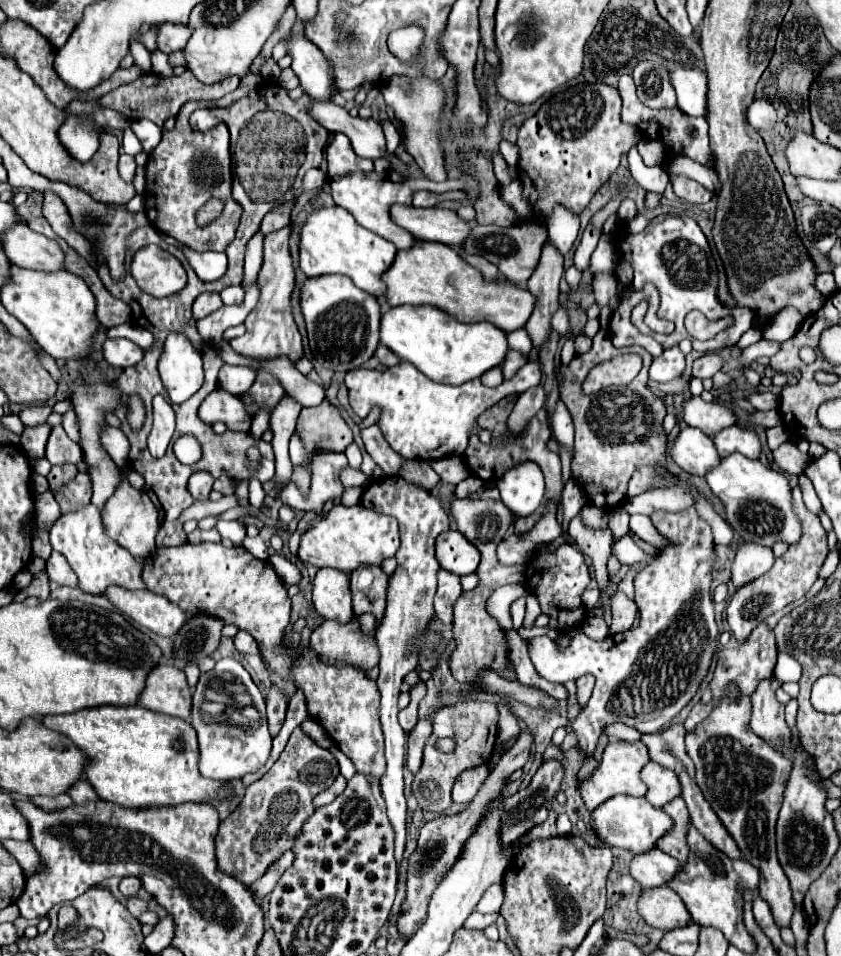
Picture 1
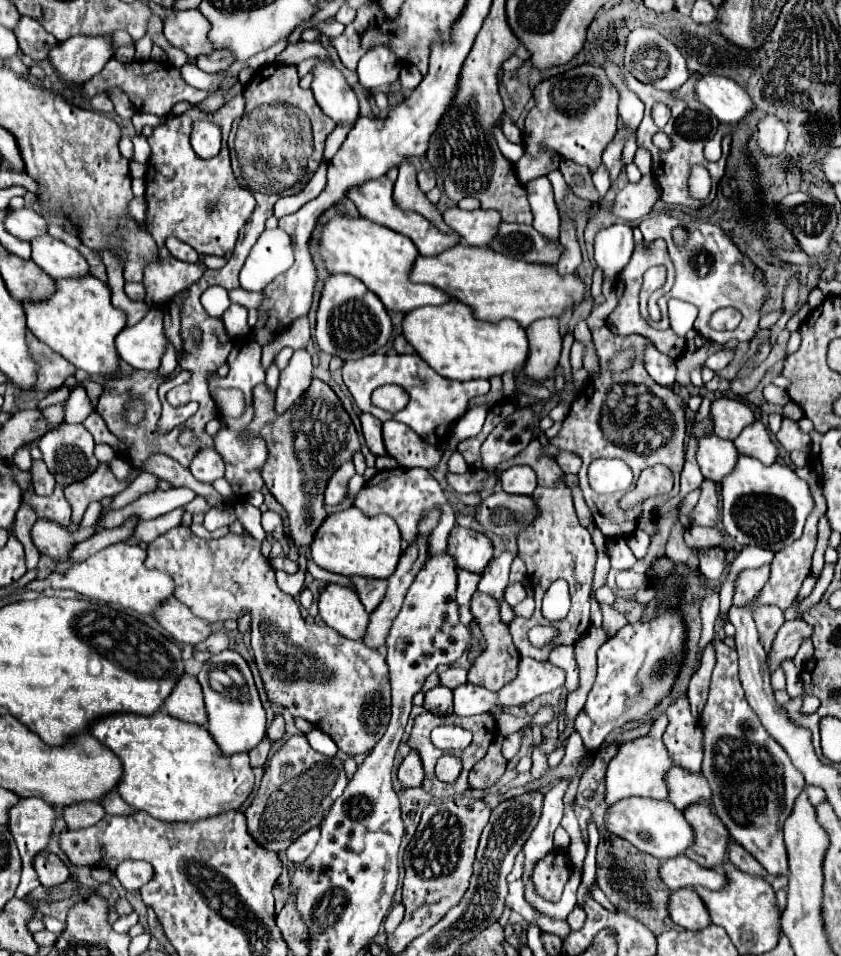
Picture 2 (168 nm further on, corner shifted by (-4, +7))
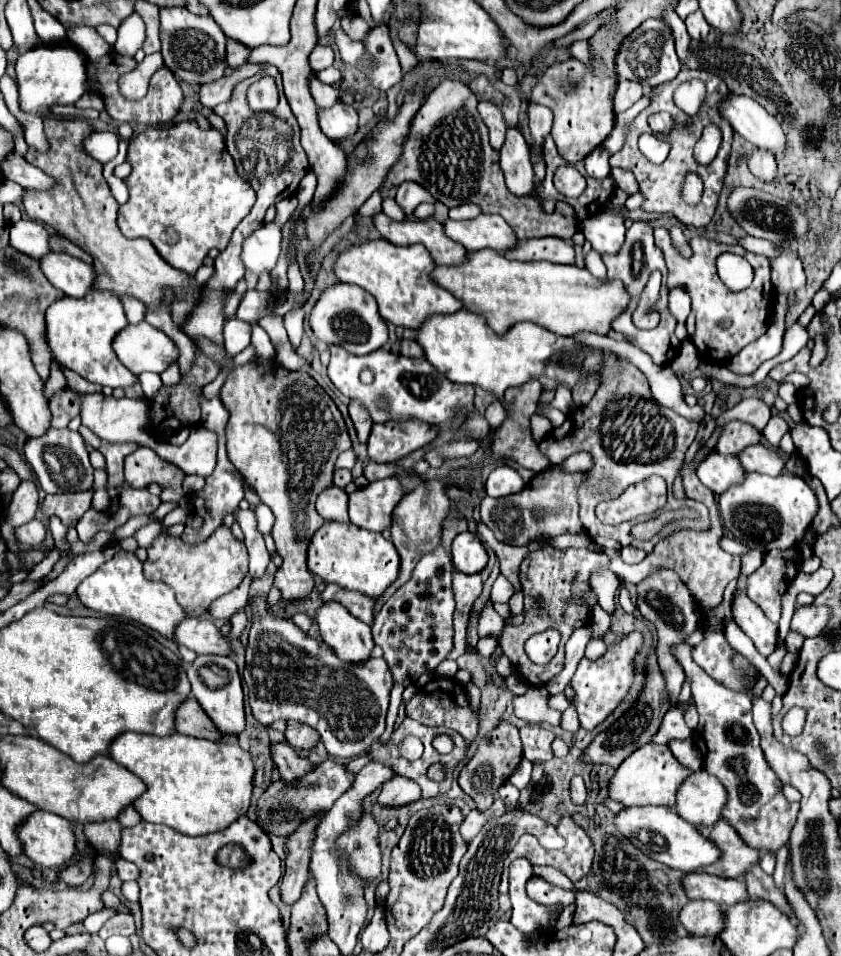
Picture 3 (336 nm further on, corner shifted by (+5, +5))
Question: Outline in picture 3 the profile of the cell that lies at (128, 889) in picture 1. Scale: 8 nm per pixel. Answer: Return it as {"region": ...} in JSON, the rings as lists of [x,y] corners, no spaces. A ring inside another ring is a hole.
{"region":[[[116,860],[116,868],[120,880],[136,880],[140,876],[140,870],[136,870],[136,866],[128,860]]]}

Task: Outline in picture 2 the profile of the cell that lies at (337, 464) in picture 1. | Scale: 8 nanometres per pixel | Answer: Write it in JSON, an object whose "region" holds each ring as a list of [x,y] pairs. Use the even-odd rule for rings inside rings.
{"region":[[[347,460],[345,464],[341,464],[335,470],[335,474],[331,476],[331,480],[327,482],[327,488],[325,488],[325,504],[333,506],[333,504],[339,504],[345,498],[347,482],[353,474],[355,474],[355,466],[353,466],[351,460]]]}

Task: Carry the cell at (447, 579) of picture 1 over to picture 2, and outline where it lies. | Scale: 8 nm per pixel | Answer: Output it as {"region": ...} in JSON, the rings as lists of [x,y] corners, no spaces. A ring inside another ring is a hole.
{"region":[[[457,568],[457,596],[455,596],[455,600],[459,604],[461,624],[465,624],[465,626],[473,620],[473,616],[469,612],[469,600],[473,596],[473,592],[477,590],[477,580],[479,580],[479,574]]]}

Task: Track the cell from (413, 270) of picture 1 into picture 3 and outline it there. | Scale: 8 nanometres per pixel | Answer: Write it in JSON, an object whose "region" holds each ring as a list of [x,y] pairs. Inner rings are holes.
{"region":[[[492,248],[468,252],[466,262],[460,266],[438,266],[432,278],[460,298],[466,310],[484,316],[496,334],[504,334],[516,322],[528,320],[560,336],[574,336],[576,332],[608,336],[612,322],[630,302],[630,294],[620,280],[600,280],[578,266],[508,260]]]}

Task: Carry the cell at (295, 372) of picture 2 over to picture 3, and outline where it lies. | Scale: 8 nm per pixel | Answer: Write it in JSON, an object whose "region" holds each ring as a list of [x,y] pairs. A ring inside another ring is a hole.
{"region":[[[296,308],[296,310],[292,310],[292,312],[288,312],[286,316],[284,316],[284,328],[286,328],[286,332],[288,332],[288,338],[290,338],[290,342],[294,344],[294,348],[298,348],[298,344],[300,344],[300,338],[302,338],[302,322],[304,322],[304,310],[302,308]]]}

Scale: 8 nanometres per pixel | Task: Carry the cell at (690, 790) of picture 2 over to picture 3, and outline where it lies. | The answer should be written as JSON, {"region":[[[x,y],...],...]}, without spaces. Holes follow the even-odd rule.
{"region":[[[698,770],[680,788],[676,812],[694,826],[712,826],[722,818],[726,802],[726,788],[706,770]]]}

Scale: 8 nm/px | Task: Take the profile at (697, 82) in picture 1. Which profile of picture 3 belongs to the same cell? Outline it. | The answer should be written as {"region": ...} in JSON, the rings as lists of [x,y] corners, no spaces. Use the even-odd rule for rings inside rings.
{"region":[[[730,94],[720,104],[720,114],[756,148],[772,152],[776,158],[786,150],[786,136],[780,122],[766,112],[764,106],[748,96]]]}

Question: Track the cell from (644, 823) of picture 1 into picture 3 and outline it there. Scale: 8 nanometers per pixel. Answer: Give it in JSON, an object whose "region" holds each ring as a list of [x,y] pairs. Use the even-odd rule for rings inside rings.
{"region":[[[642,806],[642,808],[624,808],[616,816],[616,828],[644,854],[650,858],[682,870],[684,874],[698,872],[704,866],[714,864],[720,858],[720,850],[710,838],[704,838],[692,824],[682,820],[676,810],[666,806]]]}

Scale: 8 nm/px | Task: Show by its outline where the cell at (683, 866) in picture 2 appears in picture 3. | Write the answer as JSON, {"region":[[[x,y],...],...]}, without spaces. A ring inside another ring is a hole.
{"region":[[[696,872],[684,876],[684,886],[688,886],[690,900],[712,900],[720,906],[732,906],[750,900],[744,880],[726,880],[706,872]]]}

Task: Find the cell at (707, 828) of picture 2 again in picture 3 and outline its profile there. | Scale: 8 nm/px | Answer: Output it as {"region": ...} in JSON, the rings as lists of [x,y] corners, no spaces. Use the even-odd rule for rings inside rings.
{"region":[[[720,820],[712,830],[698,828],[706,838],[712,838],[716,846],[720,846],[720,862],[714,862],[712,866],[706,866],[704,872],[720,876],[720,878],[744,878],[754,864],[760,860],[760,852],[756,848],[750,848],[740,834],[728,826],[728,822]]]}

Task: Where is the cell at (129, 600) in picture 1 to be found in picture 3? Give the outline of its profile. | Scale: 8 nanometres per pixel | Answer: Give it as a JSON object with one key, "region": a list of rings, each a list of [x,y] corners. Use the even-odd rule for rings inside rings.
{"region":[[[190,616],[184,622],[180,622],[180,628],[176,628],[176,642],[184,644],[196,654],[218,654],[218,656],[232,654],[232,642],[226,640],[220,634],[220,630],[212,624],[212,620],[206,618]]]}

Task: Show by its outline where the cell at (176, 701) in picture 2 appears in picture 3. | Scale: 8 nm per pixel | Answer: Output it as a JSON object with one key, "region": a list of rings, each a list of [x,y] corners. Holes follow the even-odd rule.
{"region":[[[188,698],[180,710],[176,710],[176,732],[192,738],[204,738],[204,740],[220,740],[224,734],[214,726],[214,722],[208,718],[208,714],[202,710],[202,706],[196,702],[196,698]]]}

